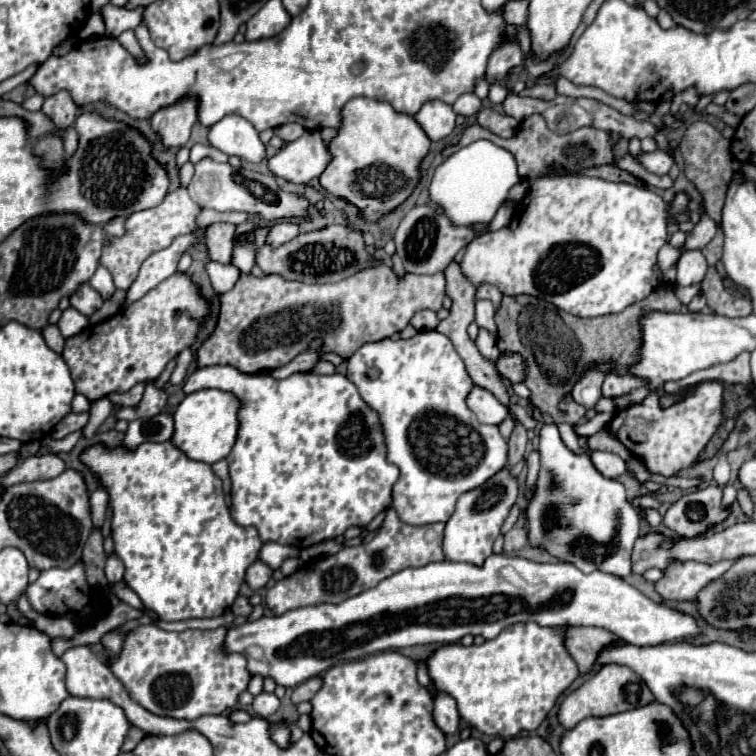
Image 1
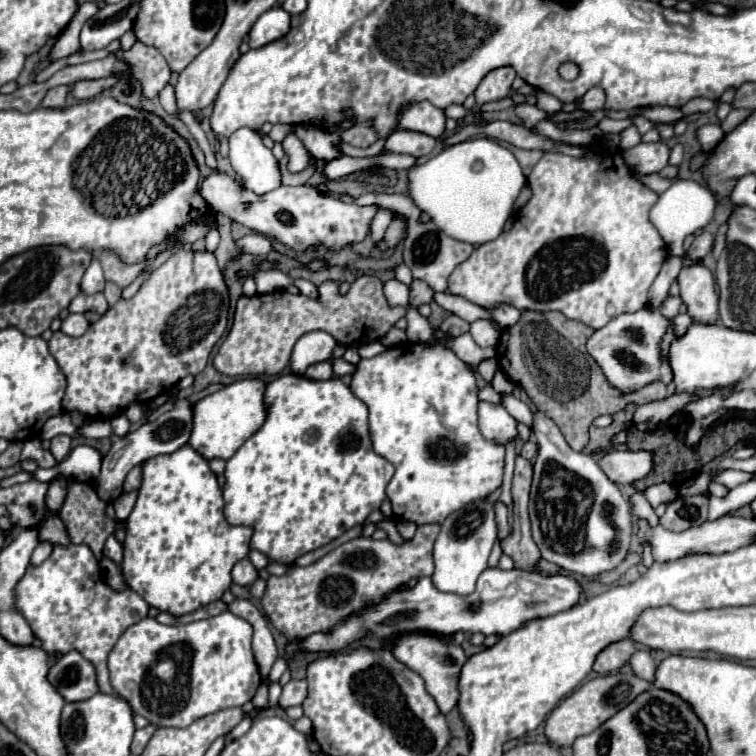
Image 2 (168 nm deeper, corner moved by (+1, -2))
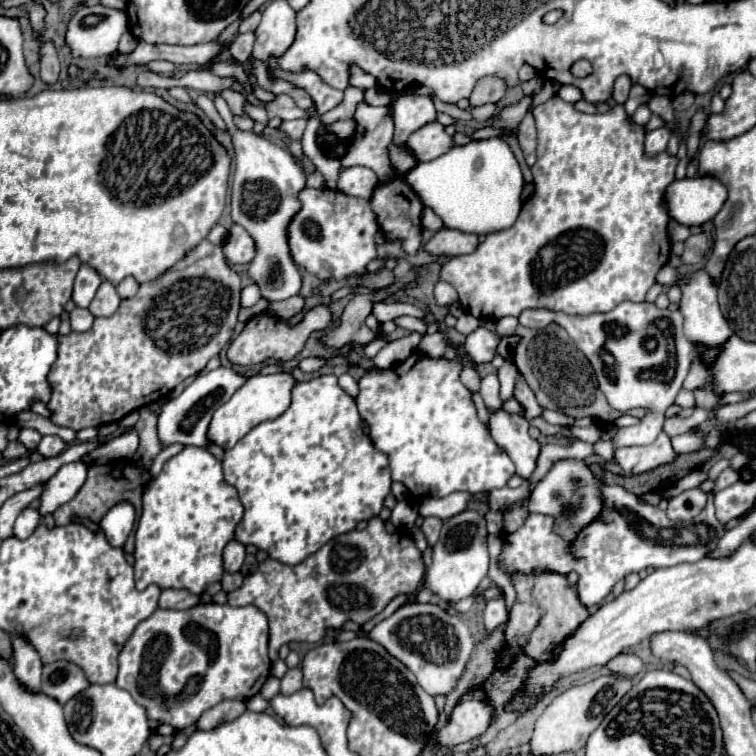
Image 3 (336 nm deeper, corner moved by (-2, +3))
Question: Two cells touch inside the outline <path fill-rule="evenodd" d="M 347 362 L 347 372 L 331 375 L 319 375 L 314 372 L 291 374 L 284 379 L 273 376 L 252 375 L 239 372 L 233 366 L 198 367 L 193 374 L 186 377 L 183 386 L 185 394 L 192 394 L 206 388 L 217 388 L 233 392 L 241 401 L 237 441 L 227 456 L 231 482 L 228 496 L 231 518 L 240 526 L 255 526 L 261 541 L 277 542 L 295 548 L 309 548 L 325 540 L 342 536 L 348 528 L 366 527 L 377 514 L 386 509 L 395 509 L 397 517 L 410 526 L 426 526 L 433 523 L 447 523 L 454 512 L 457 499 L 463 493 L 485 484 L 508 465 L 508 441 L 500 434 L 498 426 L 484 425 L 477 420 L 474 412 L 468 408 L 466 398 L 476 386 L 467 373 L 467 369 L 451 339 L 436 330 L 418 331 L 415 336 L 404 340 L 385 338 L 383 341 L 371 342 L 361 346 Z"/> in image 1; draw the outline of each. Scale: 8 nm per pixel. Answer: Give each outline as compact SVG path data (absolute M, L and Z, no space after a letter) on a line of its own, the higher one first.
M428 330L418 331L407 340L385 338L361 346L346 362L347 378L355 384L367 406L379 416L387 460L399 468L390 508L395 509L397 517L405 524L447 523L459 496L479 488L508 465L508 441L500 434L499 427L481 424L467 406L466 398L476 385L448 336Z
M209 366L198 367L193 374L186 377L182 384L185 394L192 394L198 390L206 388L217 388L227 392L233 392L241 401L239 410L239 422L237 441L227 456L229 477L231 482L230 495L228 496L229 512L231 518L240 526L255 526L261 541L277 542L295 548L309 548L314 544L319 544L325 540L333 540L337 536L342 536L348 528L358 526L366 527L377 514L390 508L392 487L399 478L399 468L395 464L389 463L386 457L386 445L382 427L380 426L379 416L375 411L367 406L367 403L359 394L355 384L341 373L331 375L319 375L314 372L304 372L291 374L284 379L277 379L273 376L252 375L239 372L233 366Z

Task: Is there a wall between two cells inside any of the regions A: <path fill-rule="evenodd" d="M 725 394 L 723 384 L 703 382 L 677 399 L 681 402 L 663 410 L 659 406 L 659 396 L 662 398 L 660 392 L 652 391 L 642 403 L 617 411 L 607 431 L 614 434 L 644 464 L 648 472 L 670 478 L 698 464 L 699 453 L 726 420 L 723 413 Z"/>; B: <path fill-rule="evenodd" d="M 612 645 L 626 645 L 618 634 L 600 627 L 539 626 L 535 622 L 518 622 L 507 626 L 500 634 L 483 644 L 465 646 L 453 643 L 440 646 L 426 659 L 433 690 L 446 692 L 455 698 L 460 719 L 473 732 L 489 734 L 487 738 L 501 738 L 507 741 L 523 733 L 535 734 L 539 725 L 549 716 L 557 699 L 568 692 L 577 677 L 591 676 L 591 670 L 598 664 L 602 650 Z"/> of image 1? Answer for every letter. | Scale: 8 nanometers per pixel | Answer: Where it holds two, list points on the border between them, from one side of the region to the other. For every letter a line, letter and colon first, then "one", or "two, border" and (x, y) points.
A: one
B: two, border (572, 627), (566, 635), (565, 644), (577, 664), (580, 674)

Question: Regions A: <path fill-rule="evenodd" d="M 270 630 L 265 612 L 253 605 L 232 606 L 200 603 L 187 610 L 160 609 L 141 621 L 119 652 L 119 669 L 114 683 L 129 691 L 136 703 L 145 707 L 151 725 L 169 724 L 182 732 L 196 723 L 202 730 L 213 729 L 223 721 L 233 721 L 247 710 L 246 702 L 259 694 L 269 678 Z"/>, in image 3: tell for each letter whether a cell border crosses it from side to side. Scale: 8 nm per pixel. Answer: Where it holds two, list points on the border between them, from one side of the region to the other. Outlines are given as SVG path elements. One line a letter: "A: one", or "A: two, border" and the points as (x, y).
A: two, border (245, 702), (237, 698), (221, 700), (208, 708), (196, 722)

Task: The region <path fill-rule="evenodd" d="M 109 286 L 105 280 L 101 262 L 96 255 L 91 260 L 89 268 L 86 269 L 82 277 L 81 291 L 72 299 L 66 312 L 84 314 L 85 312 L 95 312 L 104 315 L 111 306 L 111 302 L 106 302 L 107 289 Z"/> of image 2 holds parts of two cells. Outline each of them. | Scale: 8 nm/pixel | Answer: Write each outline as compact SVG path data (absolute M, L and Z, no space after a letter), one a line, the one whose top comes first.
M94 255L89 268L86 269L86 273L82 277L81 292L88 295L106 293L107 289L104 289L104 286L108 287L109 284L105 280L101 262Z
M80 291L79 294L77 294L77 296L75 296L70 302L66 312L79 314L84 314L85 312L95 312L100 316L104 315L111 306L111 302L108 304L108 302L106 302L106 298L104 297L107 297L106 293L88 295Z

